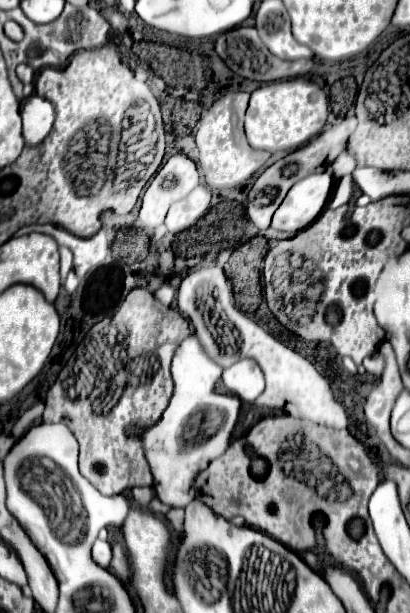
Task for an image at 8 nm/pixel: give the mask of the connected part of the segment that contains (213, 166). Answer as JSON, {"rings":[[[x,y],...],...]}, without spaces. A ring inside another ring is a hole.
{"rings":[[[230,92],[218,98],[196,124],[196,146],[200,150],[200,166],[204,170],[206,184],[212,188],[236,188],[264,166],[270,158],[264,150],[254,150],[244,136],[244,112],[248,106],[246,92]]]}

